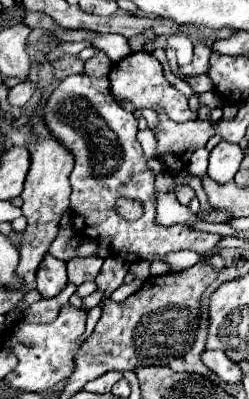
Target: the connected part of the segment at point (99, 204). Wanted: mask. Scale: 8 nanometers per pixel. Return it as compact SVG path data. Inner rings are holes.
M86 73L70 75L60 81L44 111L42 117L48 129L74 153L76 165L70 175L72 195L72 223L78 235L86 239L108 239L114 255L126 259L128 263L136 263L136 259L154 259L150 267L150 275L168 273L168 265L158 259L172 251L190 249L204 255L208 249L218 245L220 235L194 231L188 225L172 225L162 227L154 223L156 217L156 195L154 195L154 171L148 169L146 157L142 153L140 143L136 141L138 123L136 117L124 111L114 97L110 95L108 79L92 79ZM118 197L134 197L144 203L144 215L138 221L126 221L116 213Z

